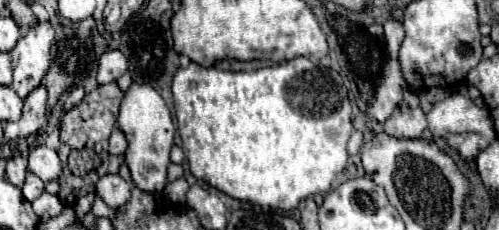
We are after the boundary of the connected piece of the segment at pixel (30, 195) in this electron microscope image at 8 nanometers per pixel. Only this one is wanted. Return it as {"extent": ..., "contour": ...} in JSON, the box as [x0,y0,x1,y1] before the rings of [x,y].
{"extent":[22,172,44,202],"contour":[[[28,172],[28,174],[26,174],[26,182],[24,182],[24,186],[22,186],[22,196],[24,196],[24,200],[34,202],[42,192],[44,192],[44,182],[42,182],[38,176],[34,176],[32,172]]]}

